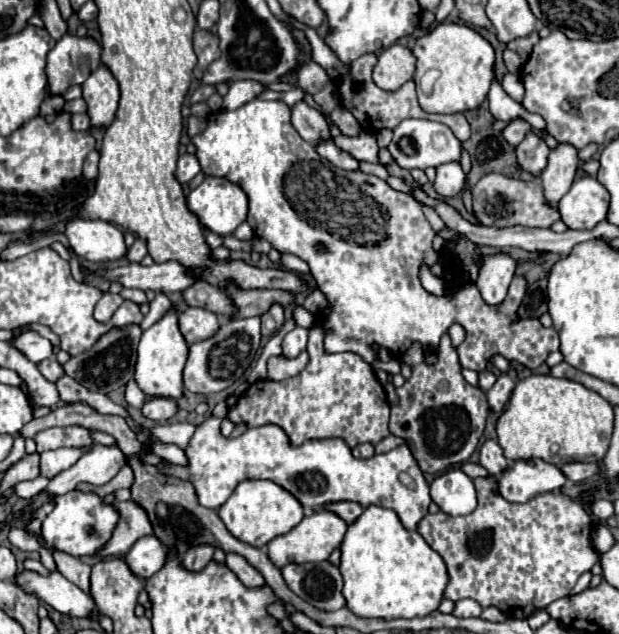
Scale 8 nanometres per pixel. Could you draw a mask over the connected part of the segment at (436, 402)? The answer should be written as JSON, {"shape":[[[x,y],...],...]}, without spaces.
{"shape":[[[443,337],[441,355],[435,365],[423,361],[421,347],[405,351],[403,361],[413,367],[413,375],[397,389],[399,403],[391,405],[391,435],[401,437],[409,445],[411,455],[423,473],[439,475],[451,465],[465,463],[475,451],[489,413],[487,397],[479,387],[473,387],[463,379],[457,351],[451,347],[449,337]]]}

